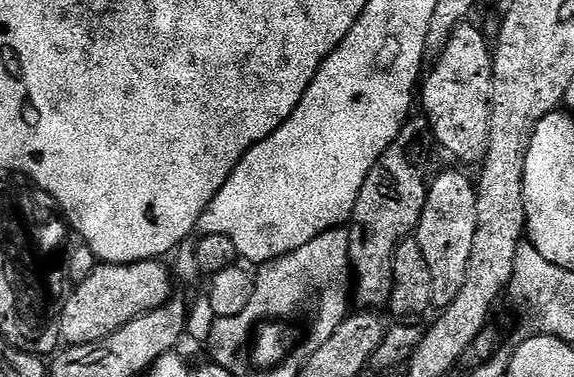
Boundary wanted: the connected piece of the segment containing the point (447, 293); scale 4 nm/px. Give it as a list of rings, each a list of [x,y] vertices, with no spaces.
[[[449,169],[432,178],[425,194],[421,222],[417,224],[415,238],[422,249],[433,279],[432,304],[449,305],[459,295],[469,270],[471,247],[477,230],[477,191],[472,180]]]

